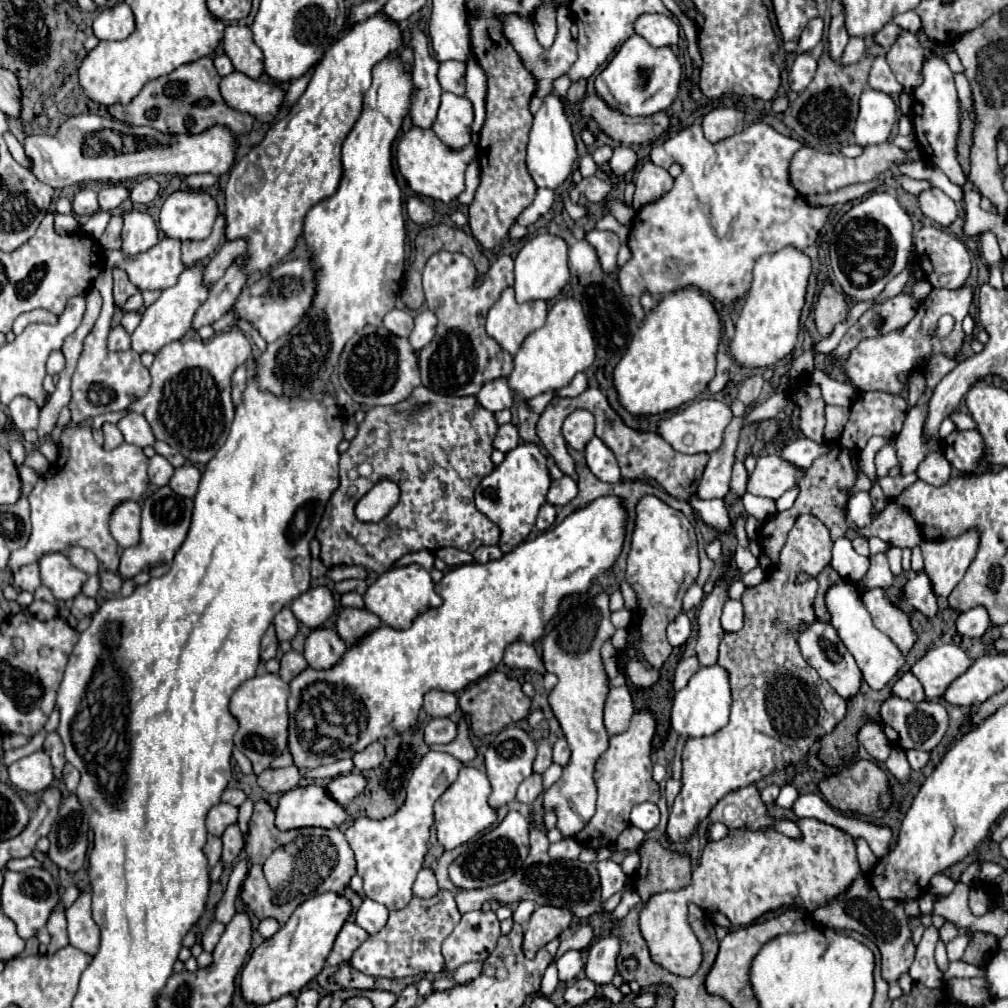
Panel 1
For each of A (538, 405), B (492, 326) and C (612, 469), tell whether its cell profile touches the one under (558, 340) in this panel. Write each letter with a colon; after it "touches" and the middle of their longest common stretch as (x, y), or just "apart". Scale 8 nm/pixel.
A: touches (541, 393)
B: touches (533, 330)
C: apart

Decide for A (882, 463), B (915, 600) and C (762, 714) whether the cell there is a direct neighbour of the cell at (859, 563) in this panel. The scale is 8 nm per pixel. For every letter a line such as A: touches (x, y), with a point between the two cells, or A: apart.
A: apart
B: apart
C: touches (831, 554)

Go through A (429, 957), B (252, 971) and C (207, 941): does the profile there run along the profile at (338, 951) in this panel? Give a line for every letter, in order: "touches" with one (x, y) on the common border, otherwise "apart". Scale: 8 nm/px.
A: touches (357, 947)
B: touches (333, 942)
C: apart

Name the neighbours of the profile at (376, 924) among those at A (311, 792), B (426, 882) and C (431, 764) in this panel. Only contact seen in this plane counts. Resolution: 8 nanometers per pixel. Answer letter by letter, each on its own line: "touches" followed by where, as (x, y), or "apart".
A: apart
B: apart
C: touches (379, 902)

